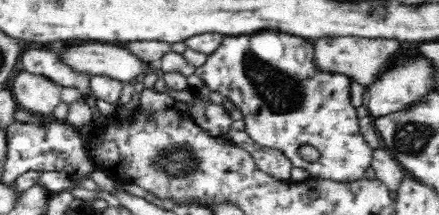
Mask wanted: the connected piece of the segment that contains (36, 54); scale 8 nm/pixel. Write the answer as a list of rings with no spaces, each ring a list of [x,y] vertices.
[[[45,48],[30,49],[23,52],[21,67],[23,70],[40,75],[64,87],[74,87],[82,93],[87,93],[96,101],[98,98],[90,93],[90,75],[77,73],[63,62],[59,61],[59,54]]]

